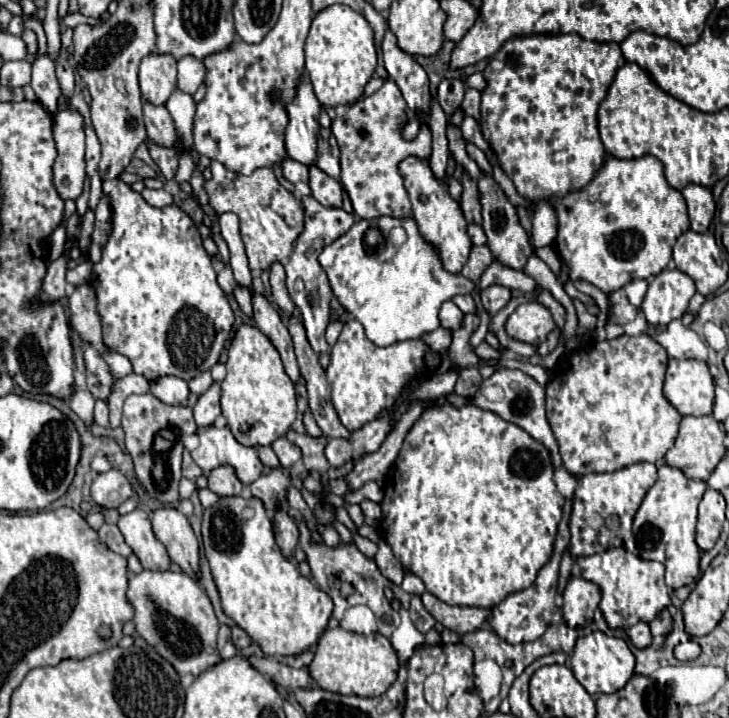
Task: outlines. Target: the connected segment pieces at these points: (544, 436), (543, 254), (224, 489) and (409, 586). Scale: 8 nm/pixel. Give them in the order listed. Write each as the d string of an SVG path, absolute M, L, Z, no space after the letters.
M499 369L499 371L495 371L489 379L483 381L483 387L489 387L489 385L499 385L499 387L505 391L505 395L503 395L501 401L489 401L489 399L485 399L483 393L477 393L473 399L461 399L461 397L457 397L457 395L451 393L451 395L445 397L445 401L451 403L451 405L471 403L471 405L475 405L475 407L479 407L479 409L491 411L491 413L499 415L501 419L505 419L505 421L509 421L509 423L521 427L521 429L527 431L535 441L543 443L543 445L549 449L553 467L559 469L559 467L561 467L559 447L557 447L557 441L555 441L553 431L551 431L551 427L549 427L549 423L547 423L547 417L545 417L545 389L543 389L533 377L525 375L525 373L519 371L519 369Z
M533 247L533 255L537 255L539 259L543 259L549 267L551 267L551 271L555 273L555 275L559 275L559 259L557 259L557 255L555 255L555 251L551 249L551 247L541 247L541 249L535 249Z
M231 465L215 467L209 473L209 489L217 495L239 495L241 493L241 481L235 475L235 469Z
M407 573L405 579L403 579L403 583L401 583L401 589L407 591L407 593L411 593L411 595L421 595L425 591L425 585L423 585L423 581L417 575Z

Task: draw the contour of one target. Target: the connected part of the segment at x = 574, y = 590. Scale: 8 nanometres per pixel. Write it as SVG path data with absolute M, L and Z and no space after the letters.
M571 577L563 591L563 619L569 627L583 627L593 621L593 613L601 601L601 591L595 583L583 577Z

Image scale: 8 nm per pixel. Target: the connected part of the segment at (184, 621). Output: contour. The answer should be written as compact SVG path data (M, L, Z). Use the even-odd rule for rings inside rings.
M141 571L139 575L129 577L129 589L127 589L127 601L133 605L133 623L135 631L165 659L169 661L175 671L183 677L187 673L199 675L205 669L221 663L221 655L217 651L217 629L219 621L213 613L213 605L205 593L205 589L193 581L185 573L173 573L173 571Z

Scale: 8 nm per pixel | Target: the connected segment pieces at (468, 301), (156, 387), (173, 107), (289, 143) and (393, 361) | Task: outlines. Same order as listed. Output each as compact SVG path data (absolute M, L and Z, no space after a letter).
M457 295L457 297L453 299L453 303L463 311L463 315L467 315L467 313L475 313L475 315L479 315L477 305L475 305L475 301L471 299L471 295Z
M161 377L151 383L151 393L167 405L185 405L189 397L189 387L179 377Z
M175 89L175 93L167 101L167 111L183 139L183 145L187 149L193 147L193 117L195 117L195 101L191 95Z
M301 73L297 81L295 97L285 105L289 123L285 133L285 157L291 157L299 163L313 165L317 155L317 139L313 139L313 131L319 127L319 111L321 103L313 95L313 87L307 73Z
M349 319L333 345L331 363L327 367L327 381L333 391L333 405L341 423L349 429L361 429L365 423L381 417L383 411L391 409L401 397L403 389L417 377L427 373L425 355L429 345L421 339L401 341L389 347L377 347L365 335L365 329L359 321Z

